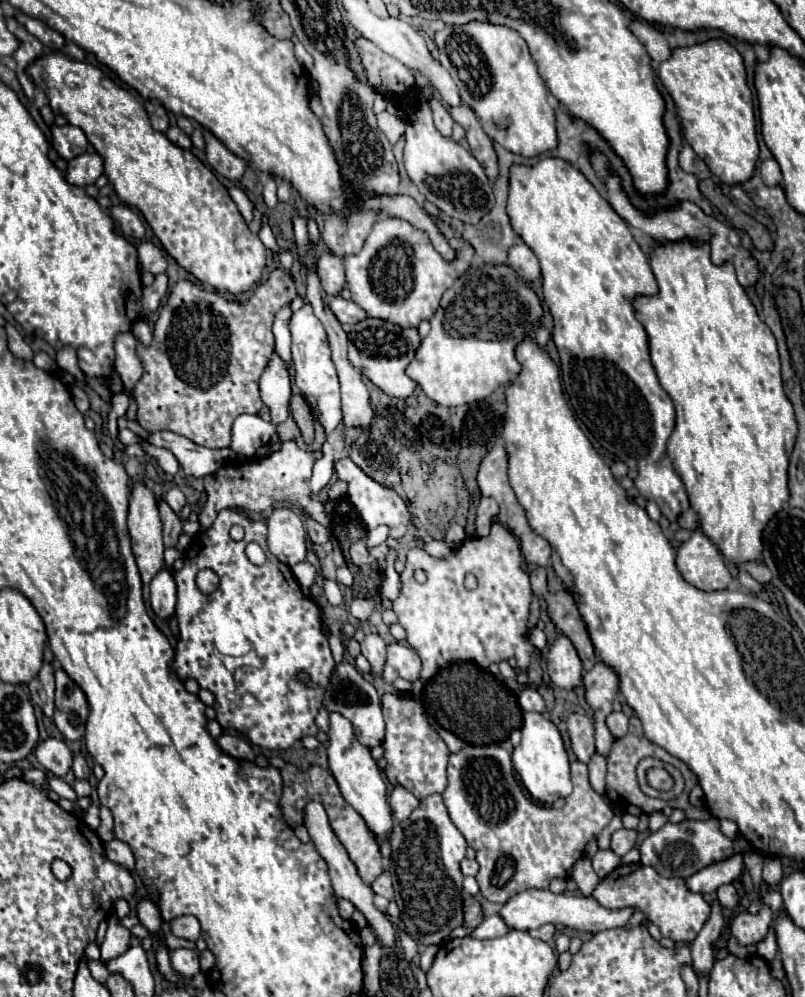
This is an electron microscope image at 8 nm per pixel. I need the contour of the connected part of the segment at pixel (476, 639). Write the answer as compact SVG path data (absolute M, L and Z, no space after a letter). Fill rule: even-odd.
M493 522L489 536L465 540L457 550L451 550L451 554L445 560L435 560L423 548L409 550L405 572L401 574L401 582L403 588L399 598L393 602L393 612L399 616L399 624L407 632L409 646L415 648L421 656L423 680L429 680L437 672L437 668L445 668L449 662L475 662L487 670L493 662L511 656L517 658L521 670L527 670L533 652L539 654L539 650L531 646L525 636L527 620L529 620L529 604L533 596L529 574L521 566L519 540L503 524ZM415 570L423 570L427 574L427 582L423 586L415 580L413 576ZM467 574L473 574L477 578L477 588L467 590L463 586Z

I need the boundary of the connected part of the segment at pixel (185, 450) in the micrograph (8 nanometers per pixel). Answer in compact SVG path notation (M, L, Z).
M157 432L157 434L149 434L149 442L153 446L161 446L167 448L175 454L175 458L179 460L181 468L199 478L199 476L207 476L217 472L217 468L221 468L221 464L225 464L225 460L245 460L245 456L233 452L231 448L221 448L221 450L211 450L199 444L193 444L191 440L187 440L181 434L175 432Z

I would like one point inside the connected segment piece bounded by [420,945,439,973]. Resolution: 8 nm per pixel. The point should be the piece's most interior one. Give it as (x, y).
(426, 959)

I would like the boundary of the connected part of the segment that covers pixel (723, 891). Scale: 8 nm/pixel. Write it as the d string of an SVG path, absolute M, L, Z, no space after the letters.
M733 884L719 886L717 898L719 898L721 906L725 906L725 908L735 908L737 906L737 890L733 888Z

